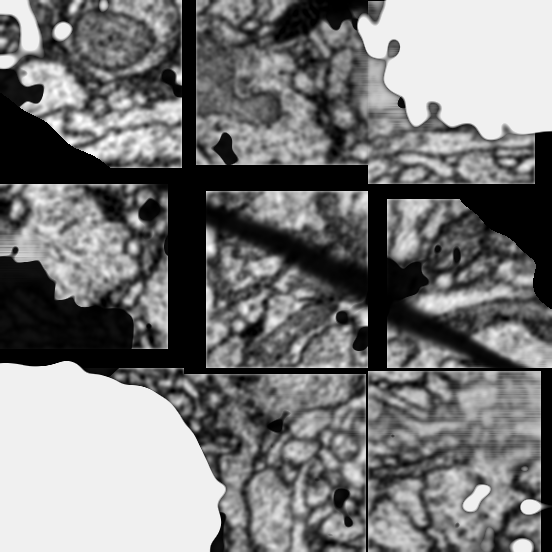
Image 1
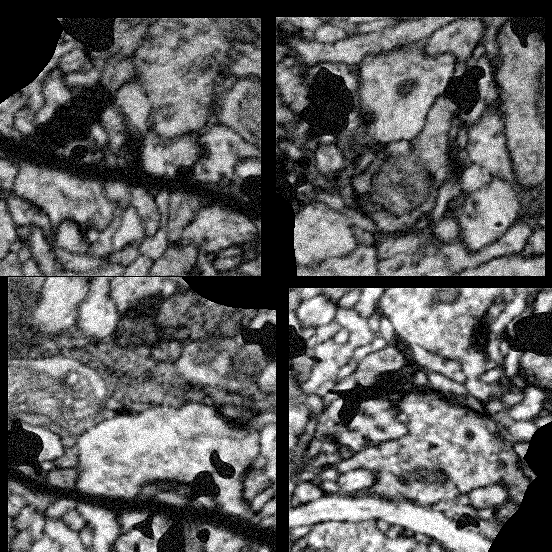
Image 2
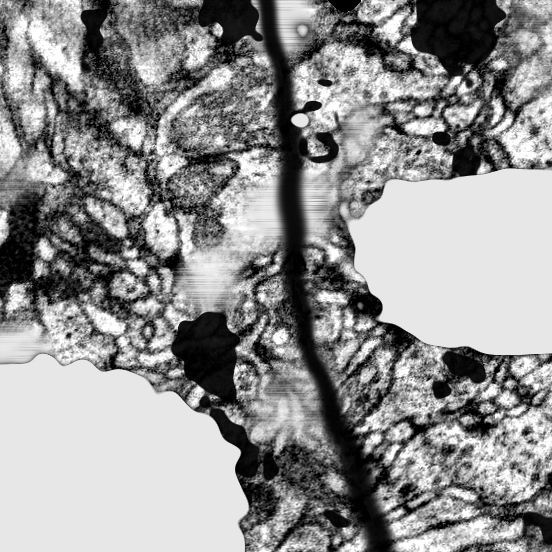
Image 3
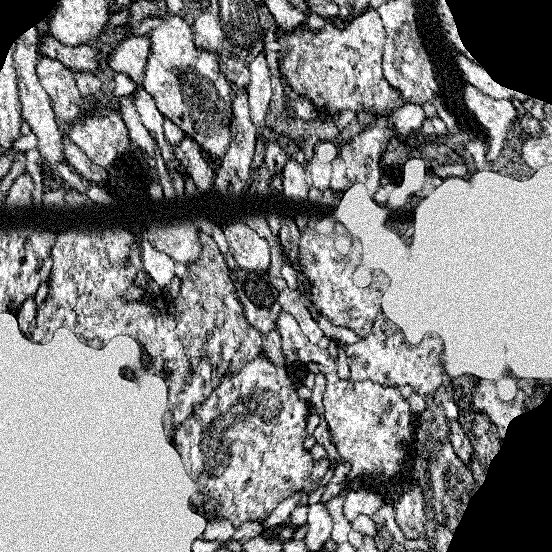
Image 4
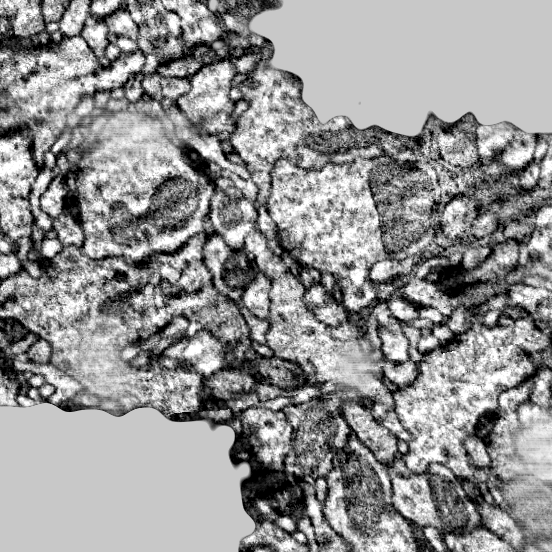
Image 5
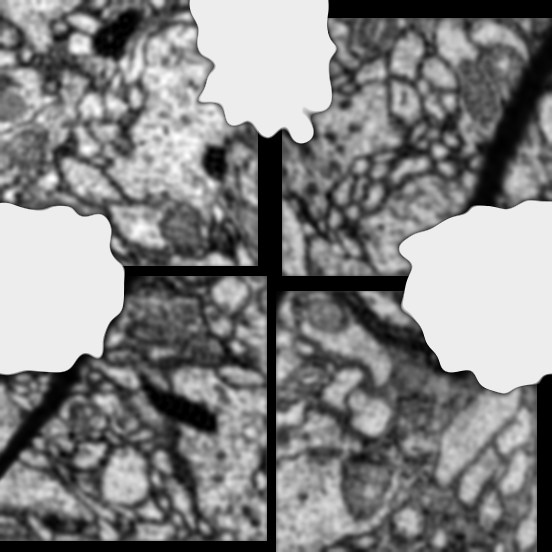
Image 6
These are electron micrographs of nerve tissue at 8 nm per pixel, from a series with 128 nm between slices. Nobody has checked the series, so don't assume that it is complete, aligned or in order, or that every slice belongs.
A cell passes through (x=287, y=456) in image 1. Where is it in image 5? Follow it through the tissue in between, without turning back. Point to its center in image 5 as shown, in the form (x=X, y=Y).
(x=256, y=298)

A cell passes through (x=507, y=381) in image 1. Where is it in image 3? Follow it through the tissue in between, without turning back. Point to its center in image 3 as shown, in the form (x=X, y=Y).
(x=123, y=286)

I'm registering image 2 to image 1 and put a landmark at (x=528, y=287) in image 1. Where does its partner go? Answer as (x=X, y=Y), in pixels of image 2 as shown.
(x=219, y=368)

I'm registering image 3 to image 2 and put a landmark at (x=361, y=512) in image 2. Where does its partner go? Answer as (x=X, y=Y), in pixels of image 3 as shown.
(x=438, y=441)

